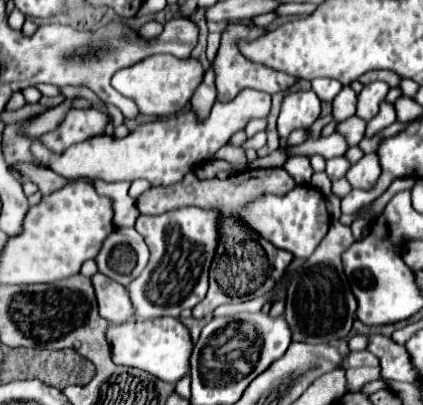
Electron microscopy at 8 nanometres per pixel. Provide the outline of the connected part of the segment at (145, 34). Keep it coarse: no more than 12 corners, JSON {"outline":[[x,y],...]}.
{"outline":[[151,21],[138,29],[144,39],[157,37],[163,31],[163,25]]}

